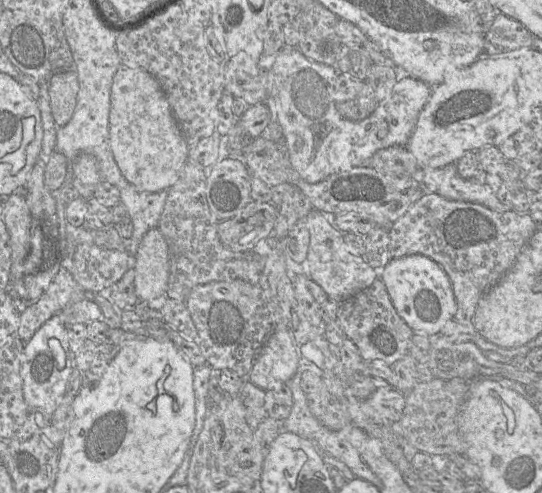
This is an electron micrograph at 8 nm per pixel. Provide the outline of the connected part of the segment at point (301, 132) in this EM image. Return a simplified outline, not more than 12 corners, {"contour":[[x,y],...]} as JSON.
{"contour":[[285,45],[268,71],[308,183],[406,146],[432,92],[401,75],[367,118],[335,106],[335,66]]}

